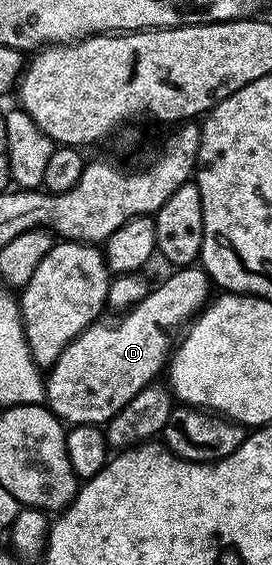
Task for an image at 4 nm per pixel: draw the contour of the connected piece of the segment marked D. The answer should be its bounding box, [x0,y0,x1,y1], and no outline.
[46,266,214,425]

